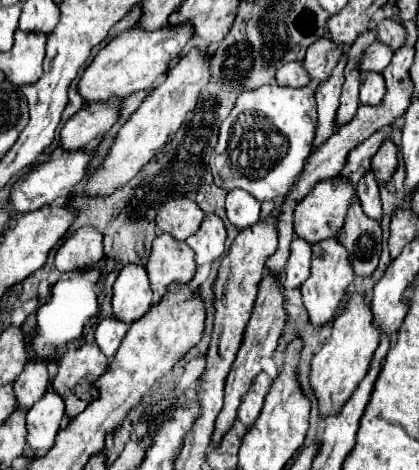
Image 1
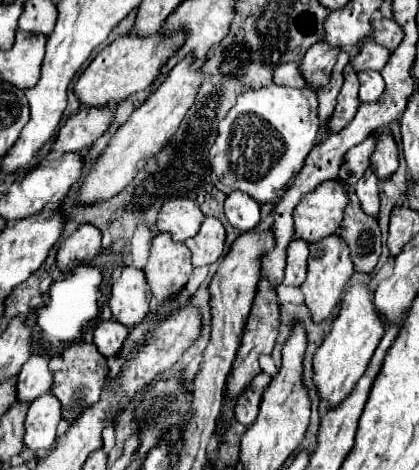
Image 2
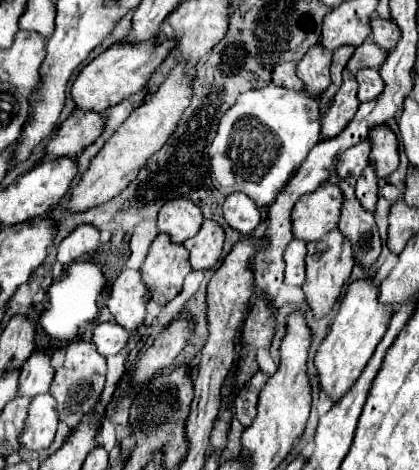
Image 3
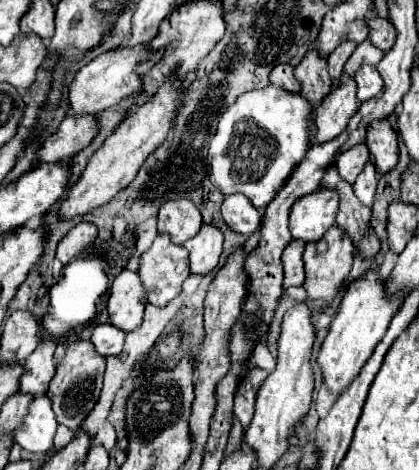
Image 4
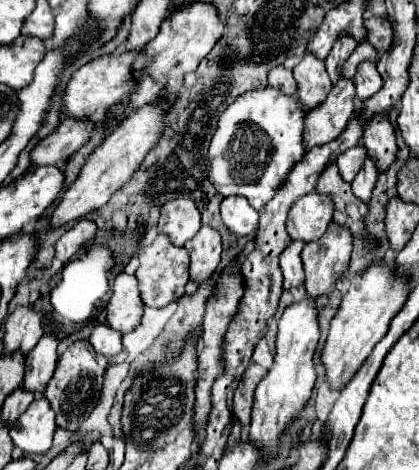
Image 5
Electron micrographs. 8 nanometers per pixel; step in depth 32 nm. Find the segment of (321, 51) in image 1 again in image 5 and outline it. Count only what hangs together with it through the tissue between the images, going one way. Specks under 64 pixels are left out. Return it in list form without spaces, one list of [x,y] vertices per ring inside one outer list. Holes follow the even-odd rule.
[[[306,54],[294,68],[294,78],[298,82],[298,90],[294,92],[294,96],[298,96],[298,102],[306,108],[306,112],[320,106],[332,88],[324,62],[320,62],[312,54]]]

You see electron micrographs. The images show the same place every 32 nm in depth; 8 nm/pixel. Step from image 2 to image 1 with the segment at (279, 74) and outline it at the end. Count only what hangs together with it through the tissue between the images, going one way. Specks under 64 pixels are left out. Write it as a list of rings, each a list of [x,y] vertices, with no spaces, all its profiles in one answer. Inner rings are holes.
[[[288,62],[276,70],[276,82],[280,86],[302,88],[310,82],[310,78],[308,78],[308,72],[302,68],[300,62]]]

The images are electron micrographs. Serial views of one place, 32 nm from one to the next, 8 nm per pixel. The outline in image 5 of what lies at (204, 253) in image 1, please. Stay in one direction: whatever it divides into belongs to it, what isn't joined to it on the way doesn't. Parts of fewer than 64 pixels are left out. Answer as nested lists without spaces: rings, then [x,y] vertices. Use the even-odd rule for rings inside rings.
[[[202,226],[200,232],[184,246],[190,252],[190,278],[206,282],[220,262],[222,252],[220,234],[210,226]]]

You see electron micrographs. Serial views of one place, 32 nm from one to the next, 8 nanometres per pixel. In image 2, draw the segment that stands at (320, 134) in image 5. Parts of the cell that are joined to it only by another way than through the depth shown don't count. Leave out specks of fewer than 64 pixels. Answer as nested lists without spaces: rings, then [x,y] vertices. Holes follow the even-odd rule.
[[[348,64],[344,68],[344,84],[342,84],[340,96],[336,98],[336,108],[332,112],[332,120],[328,122],[328,134],[340,132],[354,118],[358,106],[360,106],[360,100],[358,100],[358,78],[356,78],[356,72]]]

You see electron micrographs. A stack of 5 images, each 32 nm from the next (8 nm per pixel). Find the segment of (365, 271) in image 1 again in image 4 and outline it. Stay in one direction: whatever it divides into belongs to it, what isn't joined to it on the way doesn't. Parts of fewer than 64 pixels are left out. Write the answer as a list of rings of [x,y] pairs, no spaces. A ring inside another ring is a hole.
[[[330,166],[320,188],[332,188],[338,192],[336,224],[340,224],[340,230],[350,234],[354,246],[360,250],[360,256],[374,258],[374,254],[380,250],[380,240],[370,228],[370,210],[364,208],[364,204],[360,204],[360,200],[354,196],[352,184],[340,180],[336,166]]]

